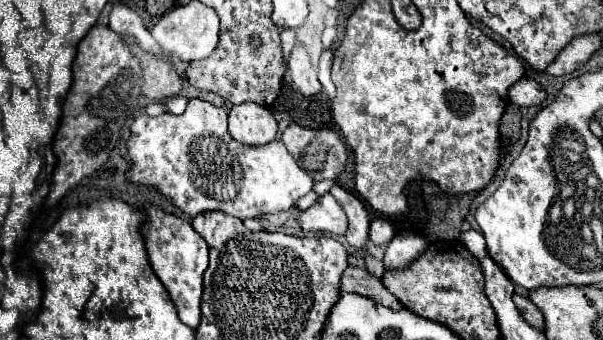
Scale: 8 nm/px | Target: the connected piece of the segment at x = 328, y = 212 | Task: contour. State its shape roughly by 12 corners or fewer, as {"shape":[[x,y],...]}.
{"shape":[[332,194],[300,214],[310,232],[344,236],[348,218]]}

